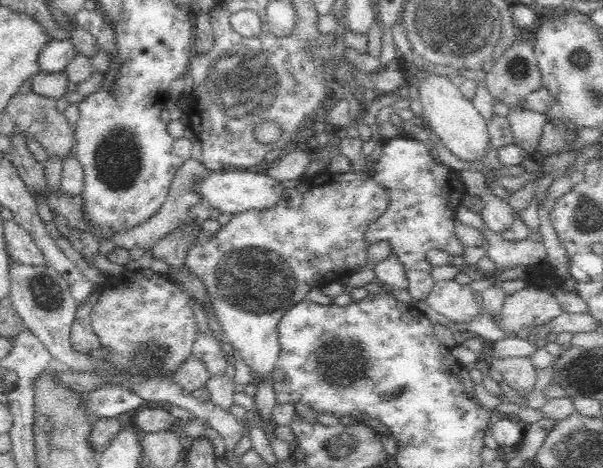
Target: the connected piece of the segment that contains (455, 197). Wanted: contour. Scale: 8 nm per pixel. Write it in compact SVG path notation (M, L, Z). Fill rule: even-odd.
M409 136L387 139L383 144L379 158L375 161L376 168L370 174L371 178L386 191L390 204L387 211L368 228L366 244L369 248L380 241L388 242L391 251L399 258L399 263L405 270L409 294L415 300L426 300L435 282L430 274L433 266L426 260L428 252L437 249L455 257L461 256L465 252L466 247L462 245L455 234L454 221L456 220L457 207L461 206L463 196L467 194L466 187L461 181L459 171L444 165L440 160L439 162L435 161L423 142Z

